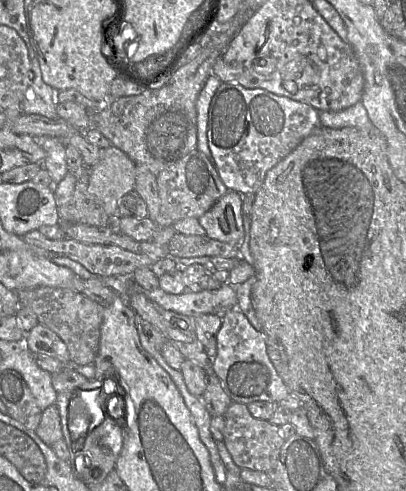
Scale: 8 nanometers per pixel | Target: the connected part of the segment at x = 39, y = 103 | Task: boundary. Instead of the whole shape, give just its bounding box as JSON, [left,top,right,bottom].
[20,58,59,118]

